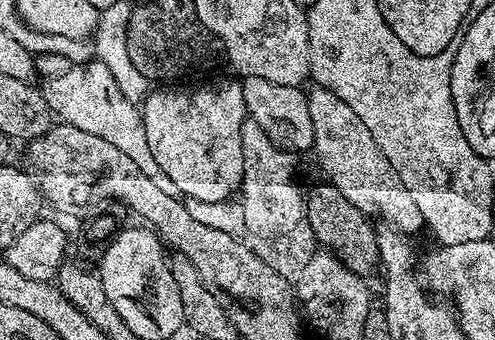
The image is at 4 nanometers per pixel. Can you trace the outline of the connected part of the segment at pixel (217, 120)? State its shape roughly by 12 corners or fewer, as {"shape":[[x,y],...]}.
{"shape":[[240,81],[156,87],[142,116],[177,194],[239,190]]}

